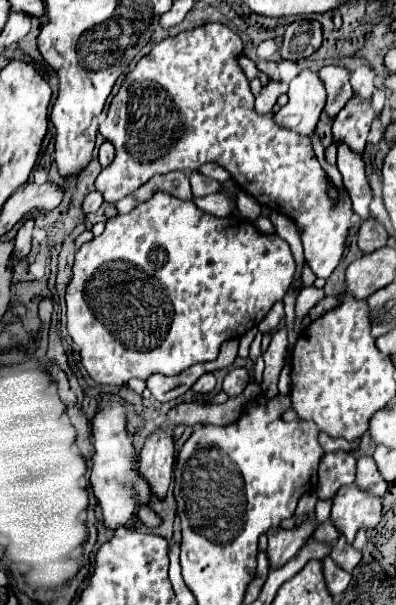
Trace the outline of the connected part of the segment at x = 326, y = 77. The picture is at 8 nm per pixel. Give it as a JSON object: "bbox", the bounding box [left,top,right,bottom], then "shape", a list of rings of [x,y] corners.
{"bbox":[317,66,353,118],"shape":[[[325,66],[317,74],[319,74],[319,80],[323,80],[323,86],[327,90],[327,104],[323,112],[333,118],[349,102],[349,98],[353,98],[353,90],[349,84],[349,72],[345,68]]]}

